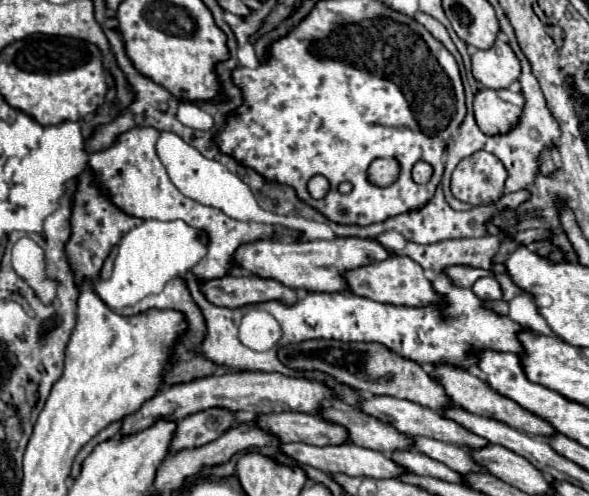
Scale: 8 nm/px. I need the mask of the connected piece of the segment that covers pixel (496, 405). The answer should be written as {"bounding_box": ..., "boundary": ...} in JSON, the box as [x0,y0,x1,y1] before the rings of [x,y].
{"bounding_box":[433,365,557,437],"boundary":[[[439,365],[433,371],[433,377],[437,377],[437,375],[439,375],[439,381],[445,385],[445,391],[449,393],[449,397],[453,397],[453,403],[459,405],[461,409],[469,411],[469,413],[503,421],[503,423],[507,423],[513,429],[521,429],[525,433],[539,435],[539,437],[551,437],[551,435],[557,433],[555,427],[549,421],[545,421],[543,417],[537,417],[537,415],[529,413],[527,409],[521,409],[521,405],[517,405],[513,399],[497,393],[487,381],[483,381],[483,379],[467,373],[465,369],[453,369],[453,367],[447,367],[447,365]]]}

